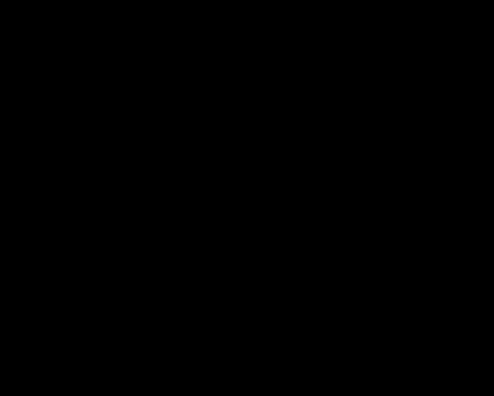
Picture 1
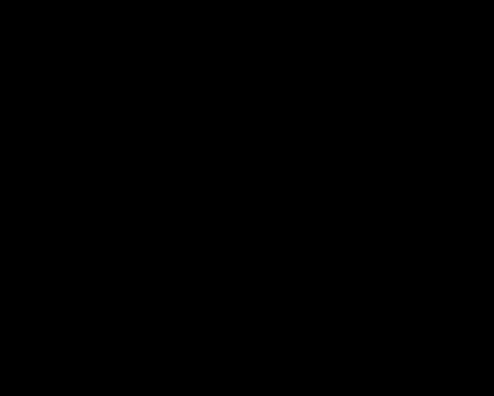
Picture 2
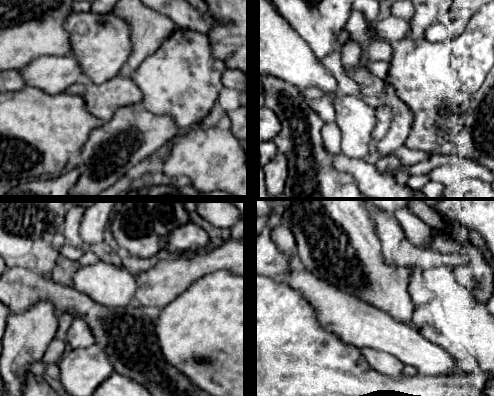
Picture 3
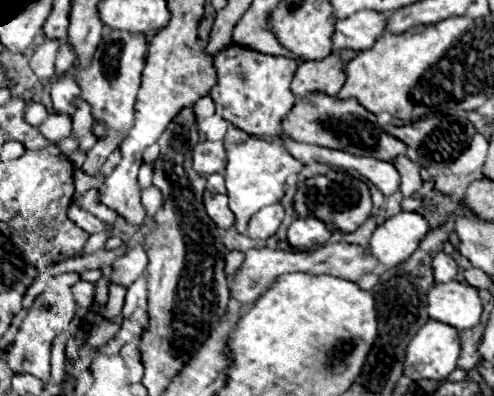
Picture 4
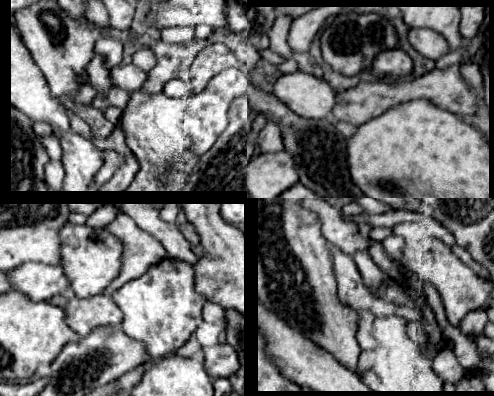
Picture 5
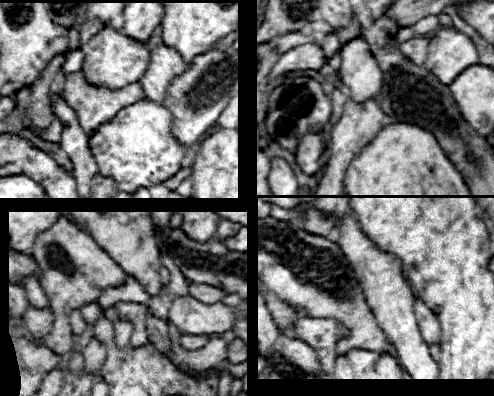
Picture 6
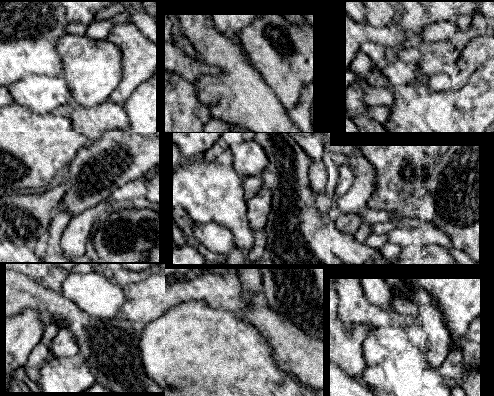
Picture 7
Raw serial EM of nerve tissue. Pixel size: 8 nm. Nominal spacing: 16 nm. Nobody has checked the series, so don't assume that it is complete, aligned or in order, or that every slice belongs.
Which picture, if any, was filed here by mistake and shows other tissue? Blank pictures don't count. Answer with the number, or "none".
none

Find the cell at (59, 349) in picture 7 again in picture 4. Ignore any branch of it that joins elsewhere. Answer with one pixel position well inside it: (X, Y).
(445, 268)

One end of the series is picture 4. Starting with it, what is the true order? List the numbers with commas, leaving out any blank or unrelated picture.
4, 5, 3, 7, 6

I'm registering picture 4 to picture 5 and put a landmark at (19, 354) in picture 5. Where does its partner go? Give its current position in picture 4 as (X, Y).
(401, 95)

